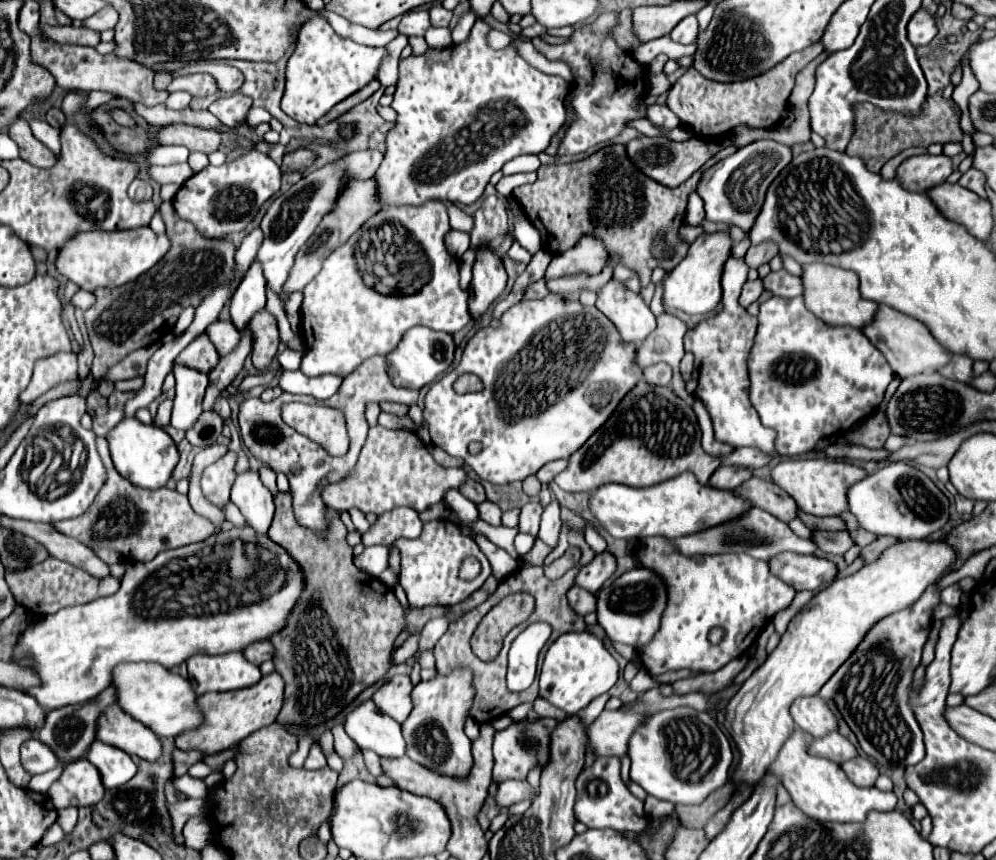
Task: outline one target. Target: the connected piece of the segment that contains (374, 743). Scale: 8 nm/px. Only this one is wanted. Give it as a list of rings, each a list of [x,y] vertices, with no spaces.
[[[373,700],[355,706],[345,720],[345,732],[357,742],[361,750],[373,750],[381,758],[405,756],[405,738],[401,724],[385,716]]]

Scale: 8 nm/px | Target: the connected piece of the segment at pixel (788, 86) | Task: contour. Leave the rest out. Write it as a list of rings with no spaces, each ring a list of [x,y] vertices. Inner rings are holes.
[[[817,42],[801,52],[787,56],[783,62],[779,62],[775,68],[767,70],[765,74],[759,74],[743,82],[731,82],[731,84],[707,80],[697,70],[689,68],[671,86],[665,104],[669,104],[669,110],[677,114],[681,124],[687,124],[697,136],[723,136],[737,126],[749,126],[749,128],[777,126],[783,112],[789,106],[787,98],[795,86],[795,76],[821,52],[823,52],[823,44]]]

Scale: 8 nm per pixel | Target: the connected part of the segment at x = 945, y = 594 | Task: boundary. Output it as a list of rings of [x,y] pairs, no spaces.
[[[951,584],[951,586],[947,586],[947,588],[941,592],[941,600],[943,600],[945,604],[949,604],[949,606],[959,606],[961,594],[963,594],[961,586],[959,586],[959,584]]]

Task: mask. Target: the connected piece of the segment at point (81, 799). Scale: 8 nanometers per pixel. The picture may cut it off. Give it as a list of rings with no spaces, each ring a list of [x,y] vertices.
[[[79,758],[63,770],[47,794],[55,808],[61,810],[67,806],[93,806],[103,798],[103,792],[105,788],[97,768],[87,758]]]

